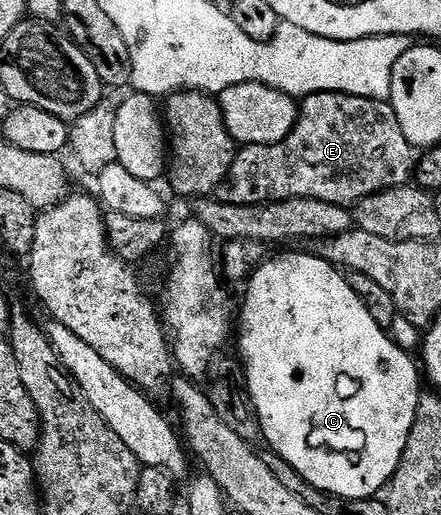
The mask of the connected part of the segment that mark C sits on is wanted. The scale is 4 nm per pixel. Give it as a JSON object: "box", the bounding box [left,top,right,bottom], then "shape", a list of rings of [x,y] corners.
{"box":[239,254,423,499],"shape":[[[320,254],[313,255],[277,255],[269,259],[261,268],[248,276],[249,288],[245,291],[245,304],[239,307],[239,323],[241,319],[241,356],[245,380],[249,382],[249,396],[257,410],[261,428],[265,434],[265,443],[287,465],[295,469],[295,473],[303,476],[315,489],[326,491],[328,495],[338,495],[344,499],[371,499],[384,483],[392,479],[399,461],[403,457],[403,449],[407,445],[407,437],[411,433],[411,425],[415,421],[417,406],[423,394],[422,376],[419,367],[413,364],[414,356],[404,351],[393,342],[392,334],[386,328],[375,325],[371,313],[367,313],[367,305],[357,301],[348,278],[334,268],[333,264],[322,259]]]}

